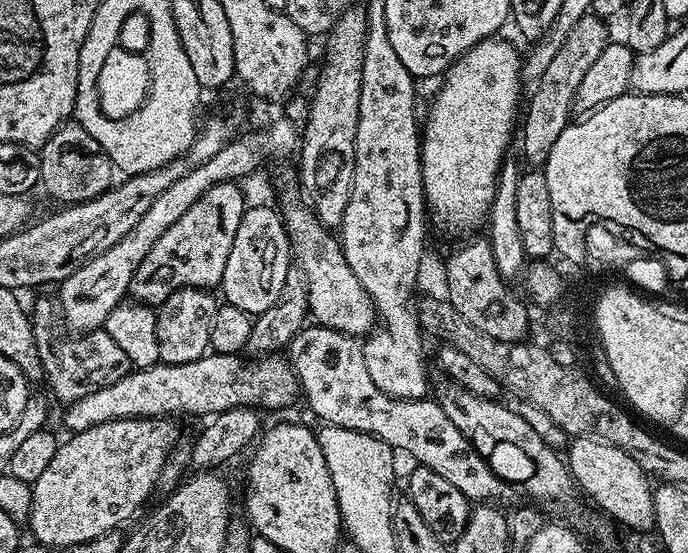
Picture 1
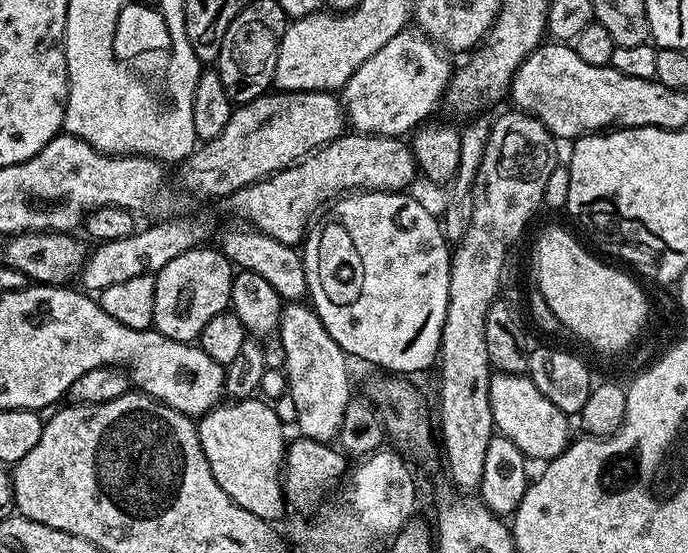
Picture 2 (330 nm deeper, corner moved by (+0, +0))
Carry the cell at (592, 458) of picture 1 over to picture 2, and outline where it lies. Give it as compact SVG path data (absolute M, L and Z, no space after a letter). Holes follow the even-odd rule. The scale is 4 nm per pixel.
M496 372L488 386L490 392L490 414L495 431L506 437L529 461L540 460L547 462L555 456L561 456L568 449L570 435L568 436L569 413L558 410L538 386L527 376L521 374L506 374Z

